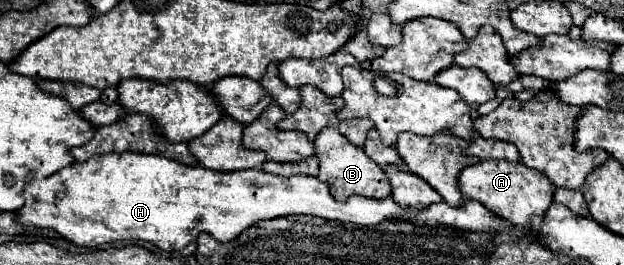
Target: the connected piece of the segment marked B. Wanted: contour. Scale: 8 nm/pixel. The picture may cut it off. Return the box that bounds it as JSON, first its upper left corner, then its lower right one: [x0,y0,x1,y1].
[315,128,391,200]

